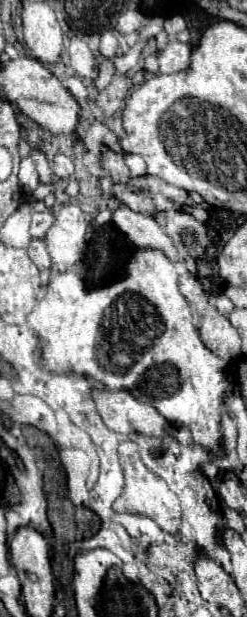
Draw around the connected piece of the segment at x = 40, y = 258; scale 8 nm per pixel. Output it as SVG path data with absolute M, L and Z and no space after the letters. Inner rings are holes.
M32 239L30 241L28 255L34 261L34 265L38 265L40 269L48 269L50 267L50 255L48 255L48 249L46 249L42 239Z

